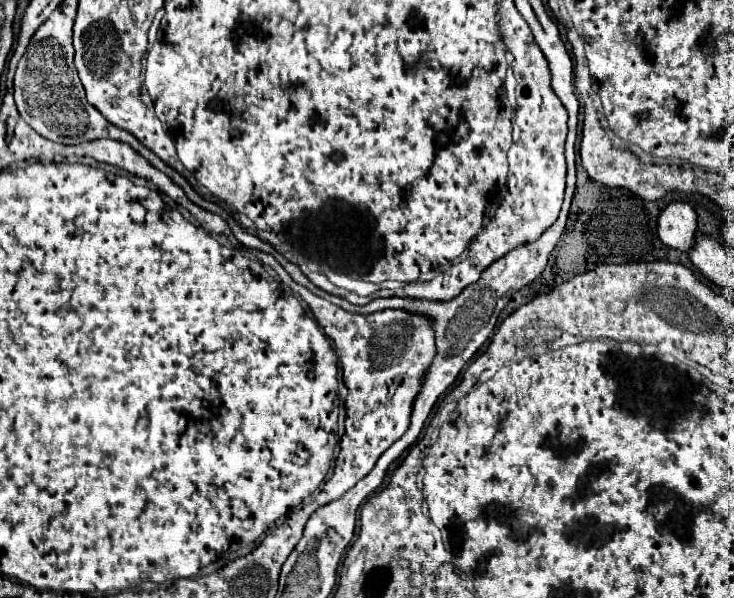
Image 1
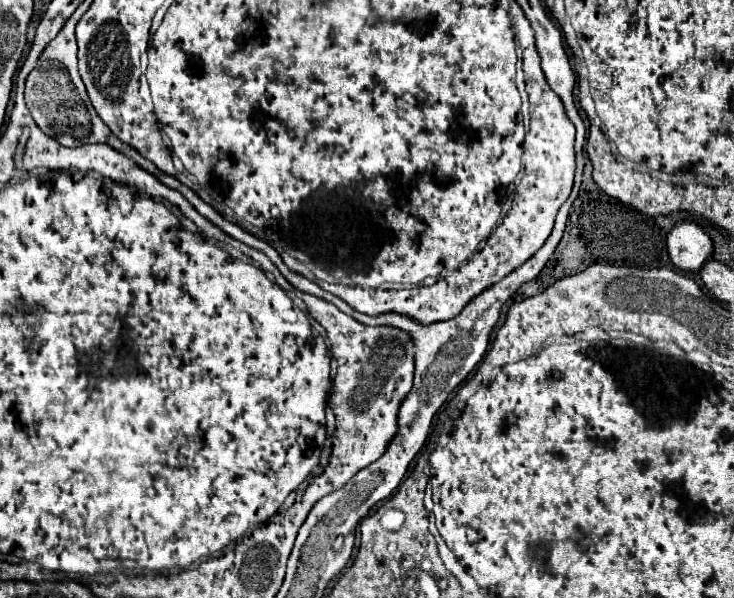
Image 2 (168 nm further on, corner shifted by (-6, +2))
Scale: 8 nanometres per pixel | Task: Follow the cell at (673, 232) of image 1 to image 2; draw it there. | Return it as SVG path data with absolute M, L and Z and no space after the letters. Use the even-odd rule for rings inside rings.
M682 221L668 233L668 255L672 263L684 271L700 271L704 259L712 255L708 233L694 221Z

